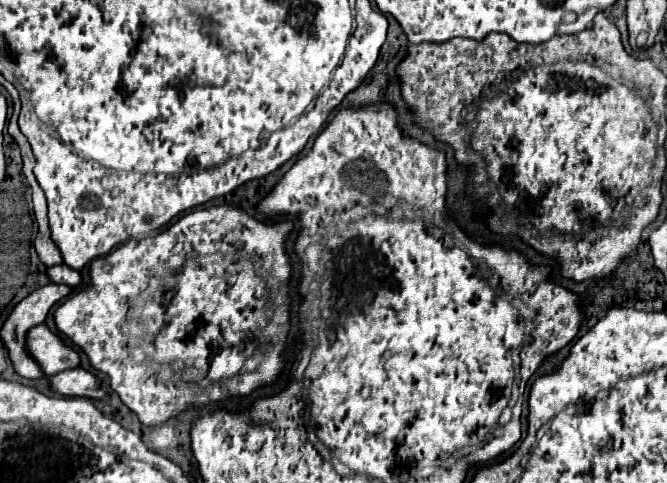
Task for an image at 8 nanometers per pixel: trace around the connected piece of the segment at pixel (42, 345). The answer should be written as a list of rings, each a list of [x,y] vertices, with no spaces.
[[[46,324],[32,328],[26,340],[30,344],[32,356],[42,364],[46,376],[56,376],[64,370],[80,368],[78,352],[66,346],[64,340],[58,334],[54,334]]]

